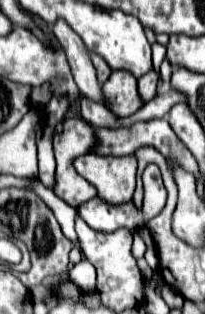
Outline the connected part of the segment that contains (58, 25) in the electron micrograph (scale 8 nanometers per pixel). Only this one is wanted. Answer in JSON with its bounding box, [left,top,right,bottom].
[53,20,105,104]

